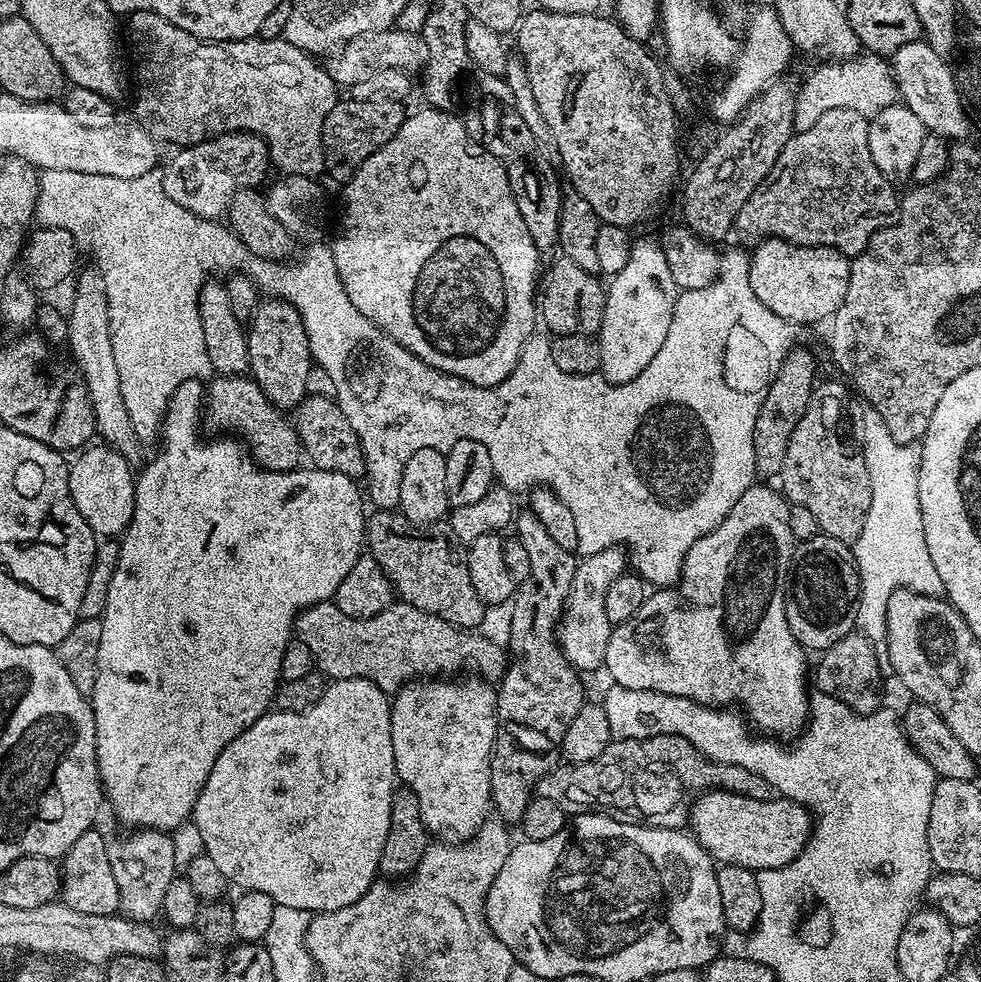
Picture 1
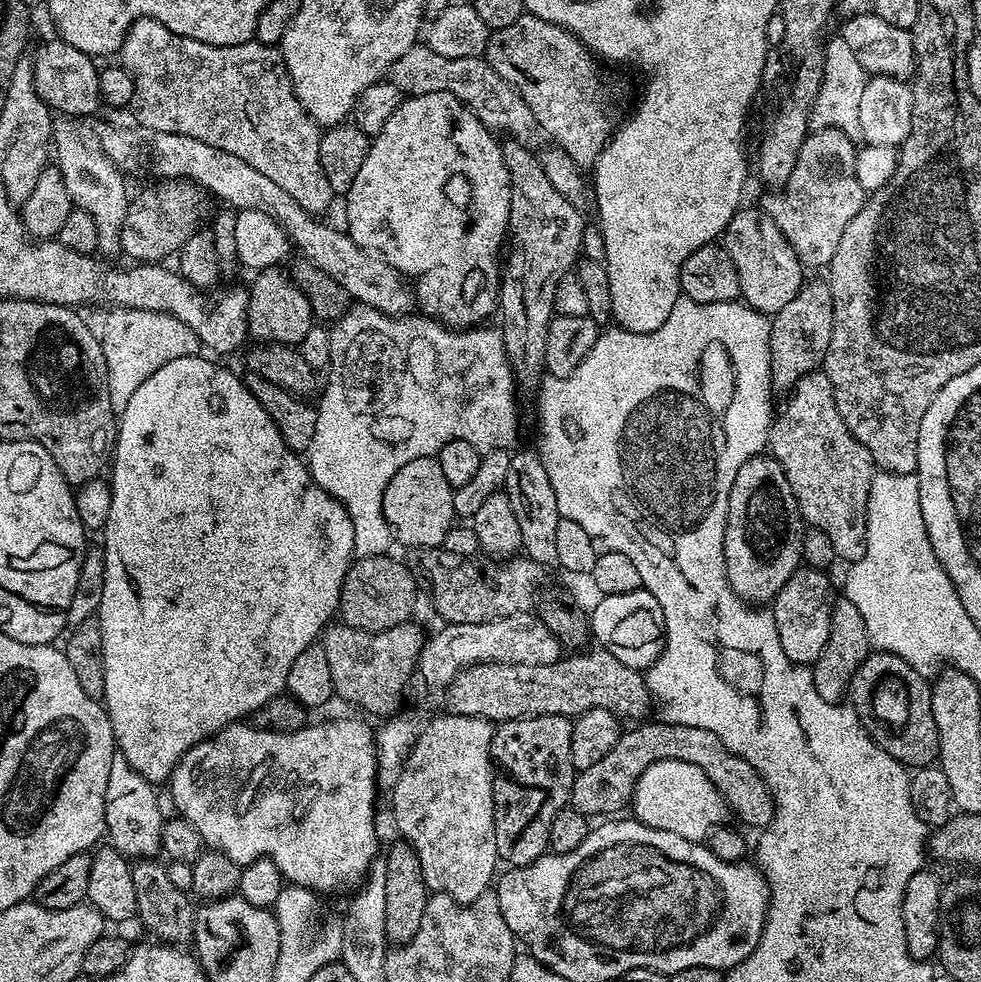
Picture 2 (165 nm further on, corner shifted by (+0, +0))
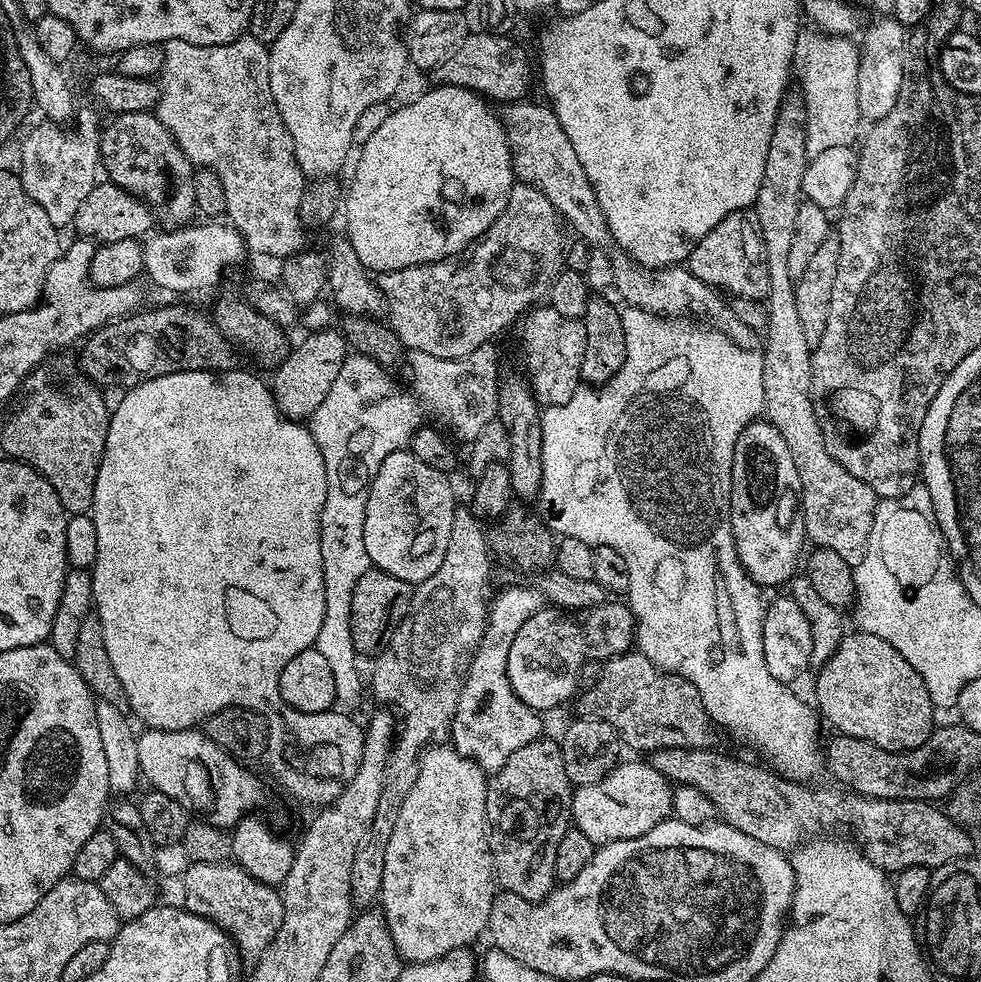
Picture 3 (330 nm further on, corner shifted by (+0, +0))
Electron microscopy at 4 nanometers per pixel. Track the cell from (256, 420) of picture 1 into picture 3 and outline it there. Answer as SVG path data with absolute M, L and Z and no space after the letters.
M335 327L309 332L303 337L300 345L293 347L288 356L271 373L270 387L280 413L290 420L307 421L322 406L326 394L330 394L330 386L334 378L338 378L338 370L348 360L350 349L348 343Z

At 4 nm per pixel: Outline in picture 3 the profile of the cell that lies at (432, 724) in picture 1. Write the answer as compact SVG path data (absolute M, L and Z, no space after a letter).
M432 746L423 753L416 770L416 780L400 807L394 834L386 845L386 866L378 897L390 938L404 962L421 964L437 960L459 948L468 948L487 929L492 900L498 885L488 852L488 815L486 794L488 780L484 769L451 746Z

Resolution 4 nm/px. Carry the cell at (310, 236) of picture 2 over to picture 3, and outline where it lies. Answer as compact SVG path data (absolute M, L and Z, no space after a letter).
M513 183L502 214L498 214L498 218L492 223L490 230L486 230L476 243L469 244L459 256L447 260L435 260L429 264L406 266L393 272L379 273L378 283L380 292L384 296L384 306L390 331L403 342L405 349L412 351L413 348L416 352L424 352L420 354L428 358L452 358L457 360L459 356L468 356L472 352L481 351L487 345L484 344L487 340L494 339L503 328L510 327L512 323L515 325L533 305L547 297L548 288L556 281L556 275L565 267L566 239L564 240L563 234L560 233L560 228L562 229L561 217L558 215L556 207L546 198L546 194L542 194L542 190L538 190L533 184Z

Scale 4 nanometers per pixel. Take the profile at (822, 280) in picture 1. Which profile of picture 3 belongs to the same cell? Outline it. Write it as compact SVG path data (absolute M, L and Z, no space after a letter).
M735 212L722 218L722 222L718 222L710 234L706 234L706 238L696 243L688 255L686 267L694 274L694 278L706 282L709 288L721 293L732 292L733 297L741 296L751 300L764 300L768 295L768 270L764 264L760 229L755 219L744 212Z

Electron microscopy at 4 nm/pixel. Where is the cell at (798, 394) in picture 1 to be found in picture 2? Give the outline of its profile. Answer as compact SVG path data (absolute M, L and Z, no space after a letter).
M827 282L805 283L800 293L790 298L790 302L786 302L786 306L782 306L782 310L771 317L772 387L777 393L787 393L796 387L802 377L823 365L826 350L830 350L833 318L834 302Z

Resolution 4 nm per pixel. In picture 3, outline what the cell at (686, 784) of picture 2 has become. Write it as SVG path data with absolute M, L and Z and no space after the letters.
M625 759L623 762L617 763L616 767L608 771L606 778L602 778L593 784L579 785L573 791L571 823L578 830L582 830L582 834L586 834L586 838L590 838L592 844L599 846L619 840L638 838L642 834L654 830L654 826L658 826L663 820L669 819L673 815L672 794L674 788L668 777L662 775L658 770L654 770L651 763L644 761L643 764L640 761L643 759L632 759L636 760L626 761L627 759Z

